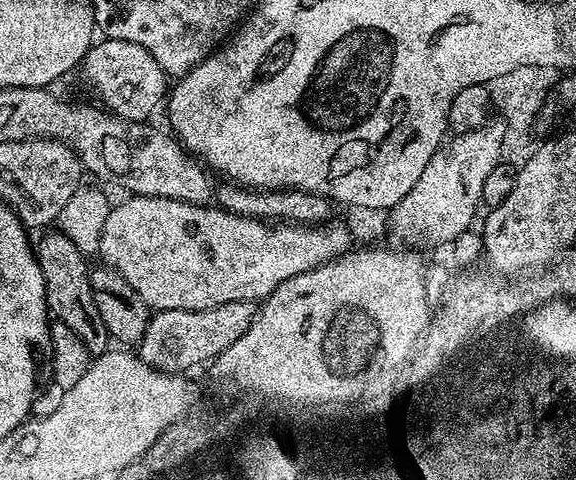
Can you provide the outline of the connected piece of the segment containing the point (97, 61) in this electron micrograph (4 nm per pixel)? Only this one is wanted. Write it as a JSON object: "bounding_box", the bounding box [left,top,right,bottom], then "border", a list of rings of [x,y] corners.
{"bounding_box":[80,39,168,121],"border":[[[99,39],[86,51],[80,65],[81,72],[90,83],[91,90],[102,99],[101,107],[125,120],[149,121],[158,103],[161,100],[163,103],[168,96],[166,72],[160,70],[160,62],[156,62],[156,58],[152,58],[144,46],[136,46],[136,42]]]}

